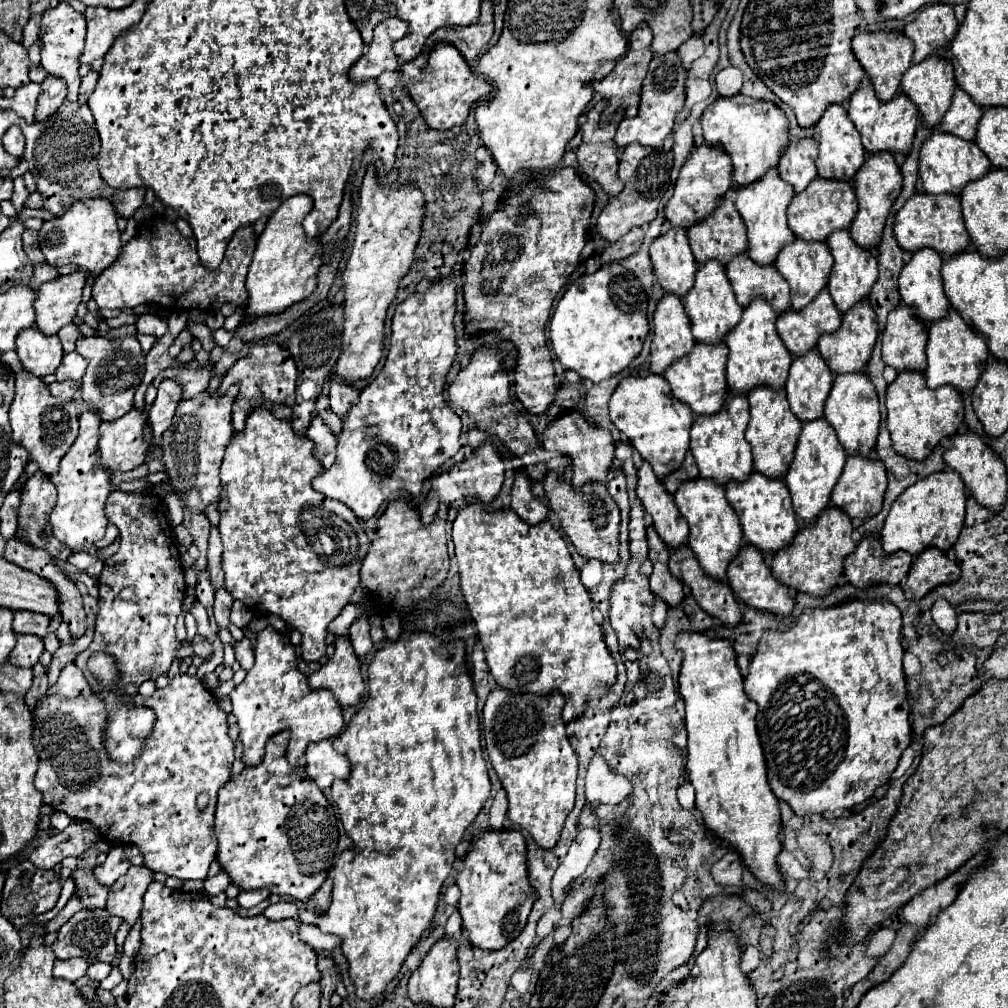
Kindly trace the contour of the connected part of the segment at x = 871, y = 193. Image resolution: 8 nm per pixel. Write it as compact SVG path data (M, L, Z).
M888 154L868 156L860 174L856 174L856 180L854 180L854 192L858 198L858 214L850 226L850 236L858 246L870 250L880 244L886 218L900 190L902 190L902 174L900 174L898 164L894 162L894 156L888 156Z

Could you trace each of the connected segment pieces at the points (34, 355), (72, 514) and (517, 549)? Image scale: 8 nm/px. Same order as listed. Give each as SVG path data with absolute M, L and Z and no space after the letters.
M26 328L18 334L16 352L22 366L40 378L56 372L64 356L58 336L44 336L38 328Z
M84 410L80 414L80 432L76 442L70 446L66 456L60 462L58 472L54 474L54 486L58 488L58 504L50 514L52 528L56 538L66 544L70 550L90 548L94 540L102 538L108 526L108 518L104 516L104 502L112 488L112 474L108 474L100 466L98 458L98 440L100 440L100 414L96 410Z
M472 502L458 510L452 522L452 542L460 566L462 592L484 644L490 674L498 686L508 690L548 694L558 690L566 696L562 710L564 722L578 718L586 708L586 698L596 684L616 680L616 664L606 648L602 628L592 616L592 600L580 582L580 574L568 552L568 546L552 520L528 526L514 510L488 512L482 504Z

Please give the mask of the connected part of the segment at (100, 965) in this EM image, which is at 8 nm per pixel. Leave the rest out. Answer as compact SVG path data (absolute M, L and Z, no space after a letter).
M94 962L94 964L90 964L86 974L88 974L88 978L92 978L96 982L102 982L110 974L110 970L112 970L110 964L106 964L106 962Z

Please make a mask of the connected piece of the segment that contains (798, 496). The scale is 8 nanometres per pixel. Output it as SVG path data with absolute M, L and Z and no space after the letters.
M824 418L802 424L796 456L788 468L788 474L784 476L788 492L792 496L794 512L802 520L802 524L812 524L824 512L824 508L830 506L830 496L844 470L844 462L846 462L846 452L838 442L834 428L826 424Z

